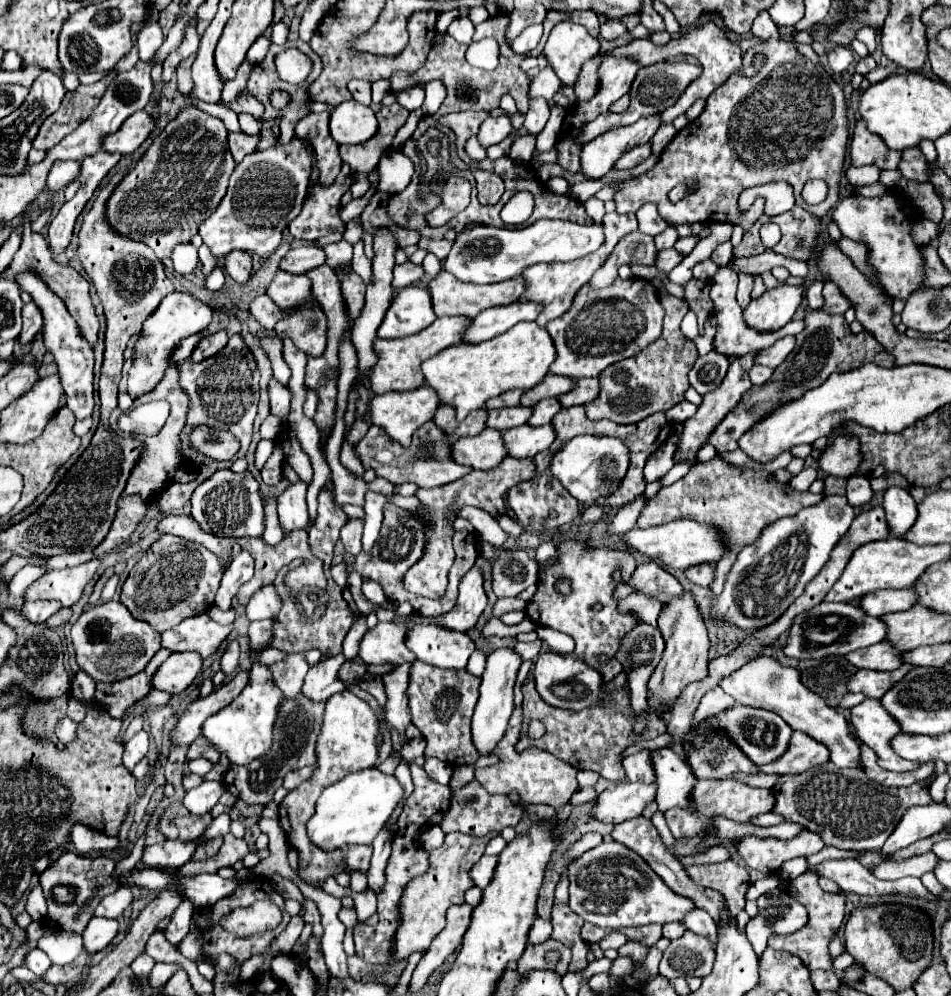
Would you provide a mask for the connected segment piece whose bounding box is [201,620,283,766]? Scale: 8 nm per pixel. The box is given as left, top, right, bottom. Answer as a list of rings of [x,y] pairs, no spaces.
[[[255,620],[255,622],[251,622],[251,626],[249,626],[249,640],[251,640],[249,646],[255,648],[257,652],[251,652],[253,668],[249,672],[249,682],[243,688],[243,692],[231,704],[227,704],[225,708],[221,708],[221,712],[207,718],[203,728],[201,728],[201,736],[221,756],[225,756],[231,764],[237,764],[237,766],[249,764],[257,756],[263,756],[265,752],[269,752],[269,748],[273,744],[273,720],[277,718],[277,708],[283,700],[283,692],[275,686],[273,676],[267,670],[267,666],[257,662],[261,644],[269,644],[271,626],[273,626],[273,620]]]

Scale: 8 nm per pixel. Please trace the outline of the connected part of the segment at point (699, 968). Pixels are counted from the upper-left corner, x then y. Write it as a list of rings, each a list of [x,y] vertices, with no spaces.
[[[685,932],[681,938],[671,940],[669,948],[663,952],[659,964],[659,974],[673,980],[679,976],[705,978],[711,974],[715,962],[715,946],[705,936]]]

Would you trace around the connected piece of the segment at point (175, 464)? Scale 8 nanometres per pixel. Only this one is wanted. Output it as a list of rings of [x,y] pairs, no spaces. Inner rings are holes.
[[[171,366],[165,376],[161,378],[161,382],[147,394],[143,394],[141,398],[135,400],[135,406],[137,404],[145,404],[145,402],[151,402],[151,400],[167,400],[169,406],[171,406],[171,412],[169,412],[169,418],[165,422],[165,426],[155,434],[155,436],[137,436],[143,444],[145,444],[145,450],[139,458],[139,462],[135,464],[135,468],[131,470],[131,476],[127,480],[127,486],[123,490],[123,496],[131,496],[131,494],[137,494],[141,496],[143,500],[151,500],[153,496],[157,496],[159,492],[163,492],[171,482],[173,482],[173,476],[175,472],[185,464],[185,456],[181,452],[183,444],[181,444],[181,432],[185,428],[185,420],[187,420],[187,410],[189,410],[189,396],[185,394],[185,390],[181,388],[179,384],[179,368],[177,366]]]

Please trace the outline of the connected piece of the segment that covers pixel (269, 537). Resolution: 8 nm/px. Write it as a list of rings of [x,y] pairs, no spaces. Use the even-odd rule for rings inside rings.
[[[273,498],[265,500],[265,544],[269,546],[275,546],[277,542],[283,540],[283,530],[281,530],[281,524],[279,524],[279,518],[277,518],[277,502]]]

